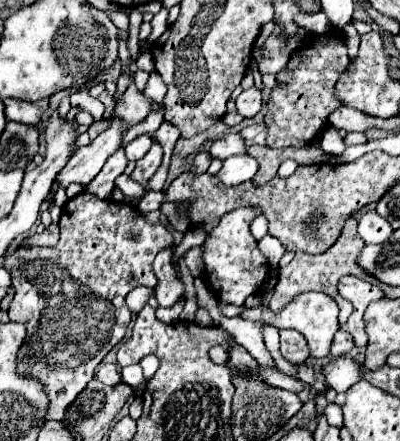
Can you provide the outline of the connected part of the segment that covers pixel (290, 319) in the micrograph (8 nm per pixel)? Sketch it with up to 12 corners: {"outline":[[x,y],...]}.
{"outline":[[301,293],[283,311],[259,306],[240,317],[299,331],[311,357],[329,355],[337,303]]}

